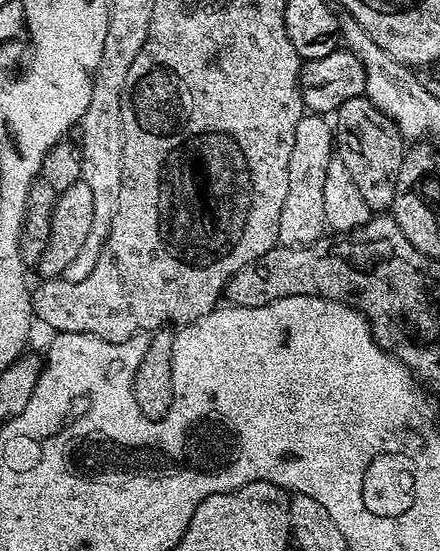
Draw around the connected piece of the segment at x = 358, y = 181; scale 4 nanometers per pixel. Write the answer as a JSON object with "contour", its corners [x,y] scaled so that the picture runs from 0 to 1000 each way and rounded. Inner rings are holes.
{"contour":[[[832,172],[793,178],[757,205],[757,254],[766,263],[766,289],[784,294],[820,359],[843,376],[845,387],[870,388],[886,379],[902,330],[902,309],[920,274],[916,245],[884,214]]]}

